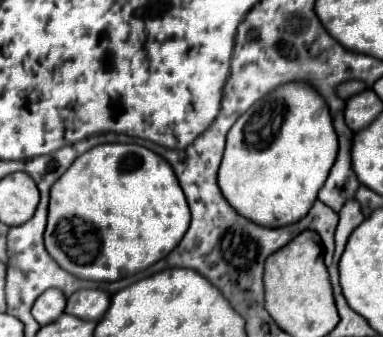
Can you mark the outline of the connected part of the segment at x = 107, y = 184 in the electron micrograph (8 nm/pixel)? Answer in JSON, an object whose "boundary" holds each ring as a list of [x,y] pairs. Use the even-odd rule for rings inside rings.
{"boundary":[[[100,144],[84,152],[50,190],[44,244],[58,266],[72,276],[94,282],[114,282],[146,270],[166,258],[190,226],[190,210],[170,164],[138,144]]]}

